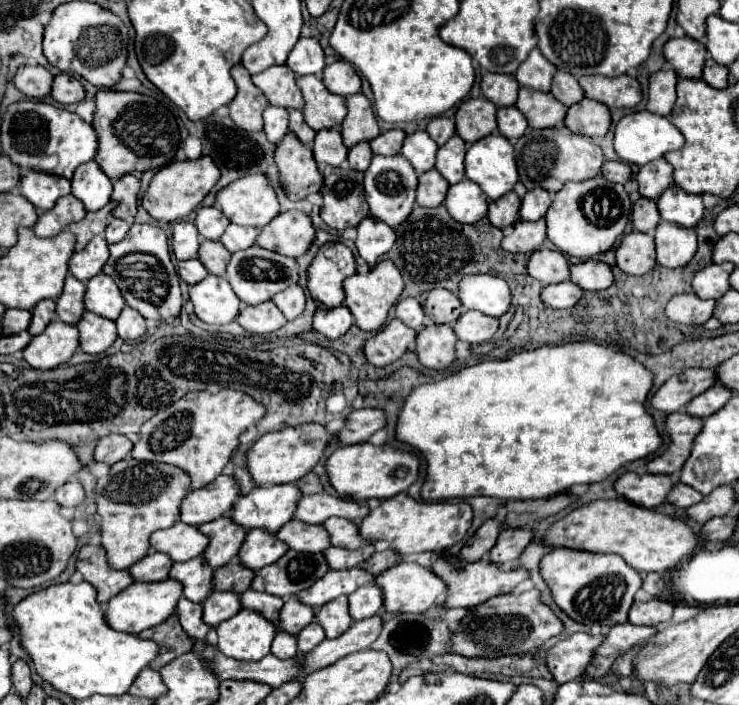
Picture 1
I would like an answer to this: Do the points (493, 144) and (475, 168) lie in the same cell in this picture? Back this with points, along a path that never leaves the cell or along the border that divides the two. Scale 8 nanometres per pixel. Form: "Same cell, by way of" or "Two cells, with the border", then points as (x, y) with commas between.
Same cell, by way of (491, 156), (479, 168)

